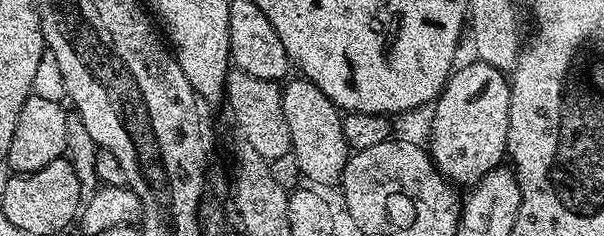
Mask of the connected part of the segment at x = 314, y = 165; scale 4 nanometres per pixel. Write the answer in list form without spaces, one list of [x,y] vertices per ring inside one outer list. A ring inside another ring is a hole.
[[[304,76],[296,77],[290,77],[284,83],[281,92],[283,117],[287,120],[287,129],[291,132],[293,145],[291,162],[297,165],[298,172],[309,181],[306,183],[317,188],[336,187],[340,183],[351,153],[343,136],[342,111],[311,79]]]

